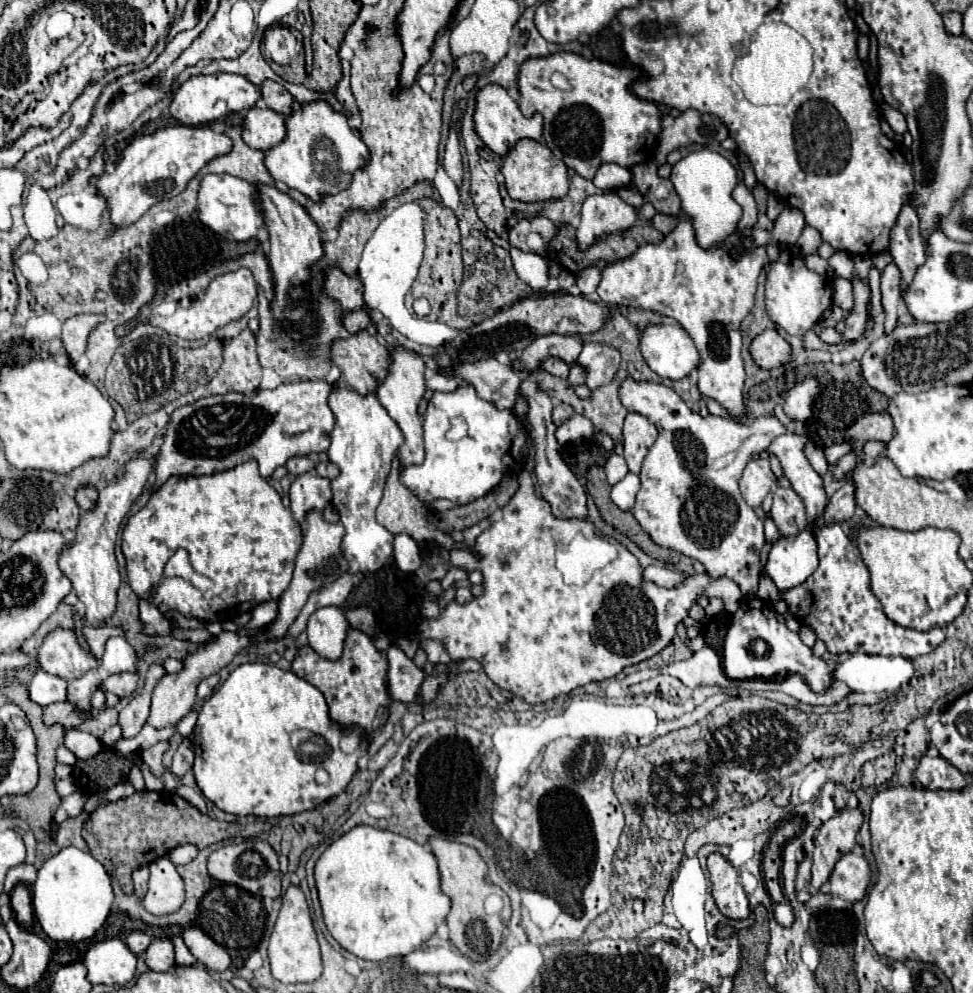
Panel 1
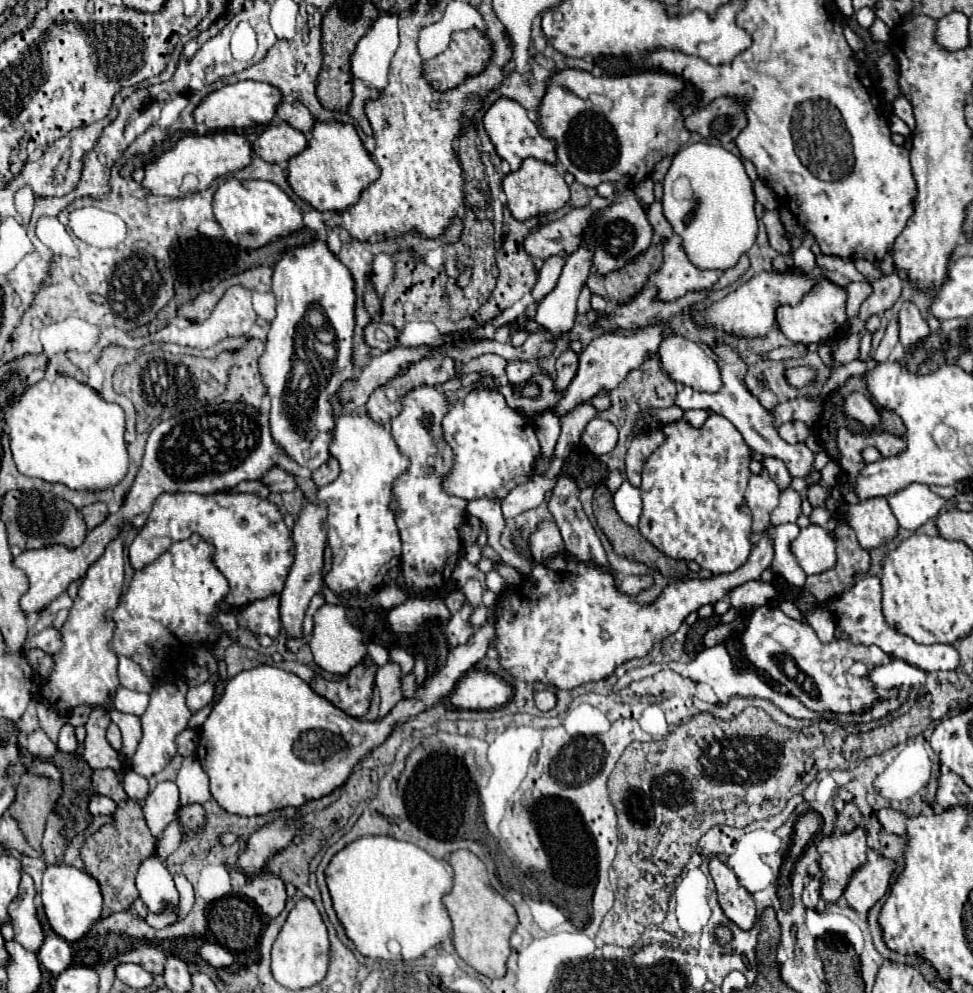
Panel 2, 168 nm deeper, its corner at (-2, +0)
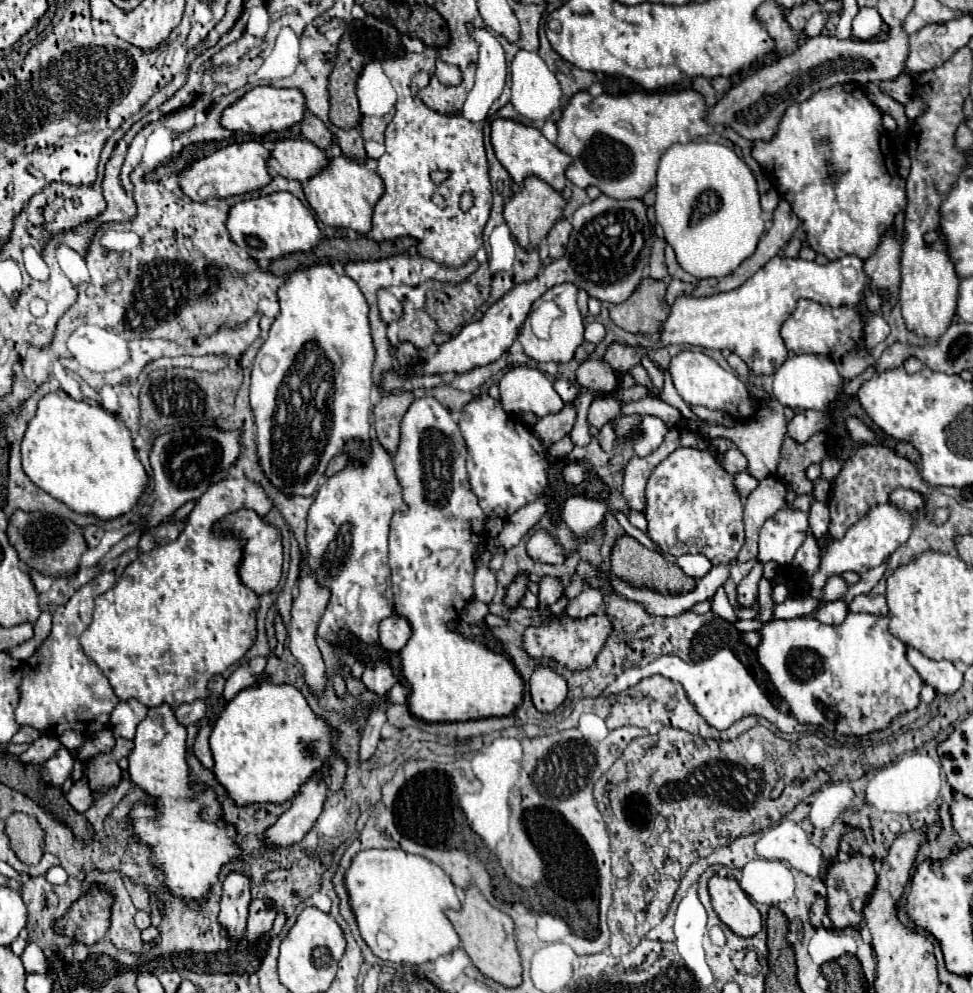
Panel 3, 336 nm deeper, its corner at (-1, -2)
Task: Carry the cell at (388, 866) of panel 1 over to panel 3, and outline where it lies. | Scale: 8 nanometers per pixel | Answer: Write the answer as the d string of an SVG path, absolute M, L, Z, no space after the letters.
M388 848L388 850L362 850L358 852L344 876L344 886L348 892L350 908L354 912L354 918L358 922L360 936L368 944L374 956L396 962L396 964L422 964L428 960L436 960L438 956L450 954L460 946L460 938L454 932L450 920L446 918L446 908L460 908L460 900L456 898L454 884L450 876L432 860L404 852L400 848Z

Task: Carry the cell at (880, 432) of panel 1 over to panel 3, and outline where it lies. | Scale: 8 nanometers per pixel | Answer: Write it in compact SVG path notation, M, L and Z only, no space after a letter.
M868 444L858 448L858 452L848 458L840 470L840 474L832 482L834 496L828 502L830 504L830 538L842 540L846 530L856 524L872 506L886 504L888 494L894 488L912 488L920 494L926 494L926 482L920 478L916 464L912 464L908 458L898 456L894 450L882 446L882 444Z

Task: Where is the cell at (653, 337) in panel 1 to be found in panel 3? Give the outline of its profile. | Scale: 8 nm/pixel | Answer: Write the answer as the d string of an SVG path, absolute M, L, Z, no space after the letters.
M682 350L678 352L668 368L674 386L678 390L678 394L684 398L684 402L688 406L708 406L708 408L718 408L728 412L730 416L734 416L736 420L748 420L750 416L754 416L756 412L756 404L754 398L750 396L748 384L738 380L732 372L726 372L724 368L718 366L718 362L714 362L710 356L702 354L702 352L694 352L694 350Z

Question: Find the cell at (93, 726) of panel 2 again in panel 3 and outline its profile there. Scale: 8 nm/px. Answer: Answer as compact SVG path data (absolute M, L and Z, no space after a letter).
M86 766L82 772L82 778L76 780L68 792L68 802L76 812L86 812L94 804L94 796L88 788L88 778L86 778Z

